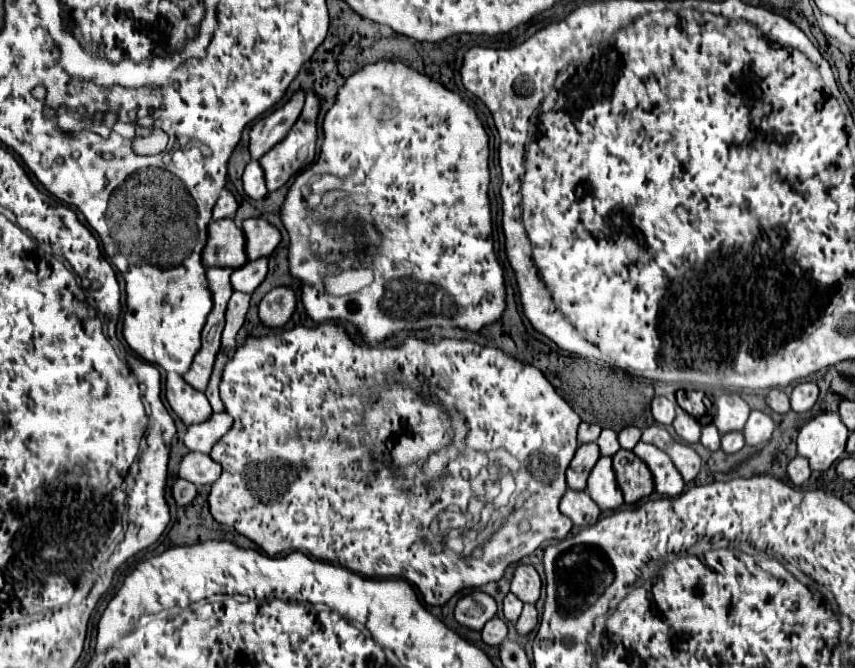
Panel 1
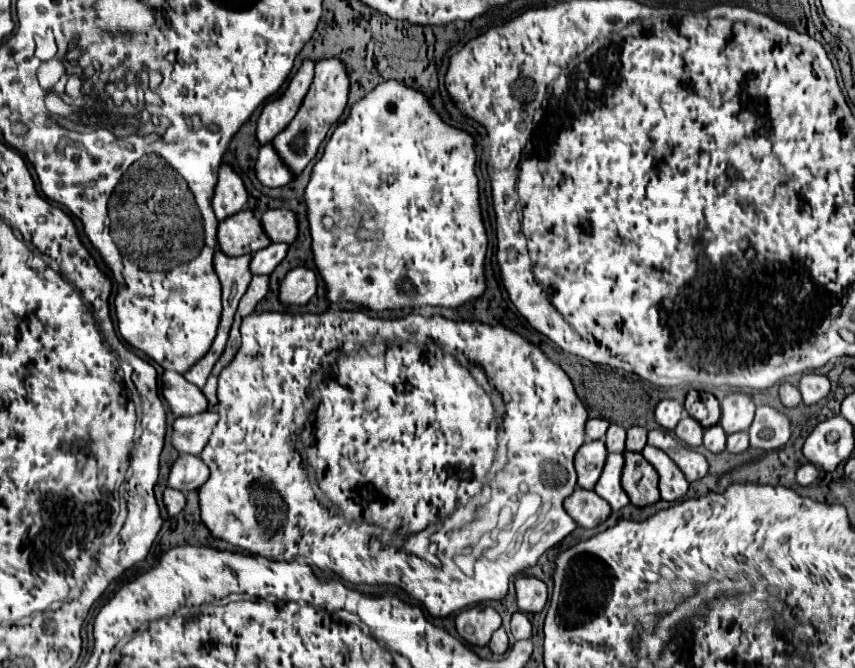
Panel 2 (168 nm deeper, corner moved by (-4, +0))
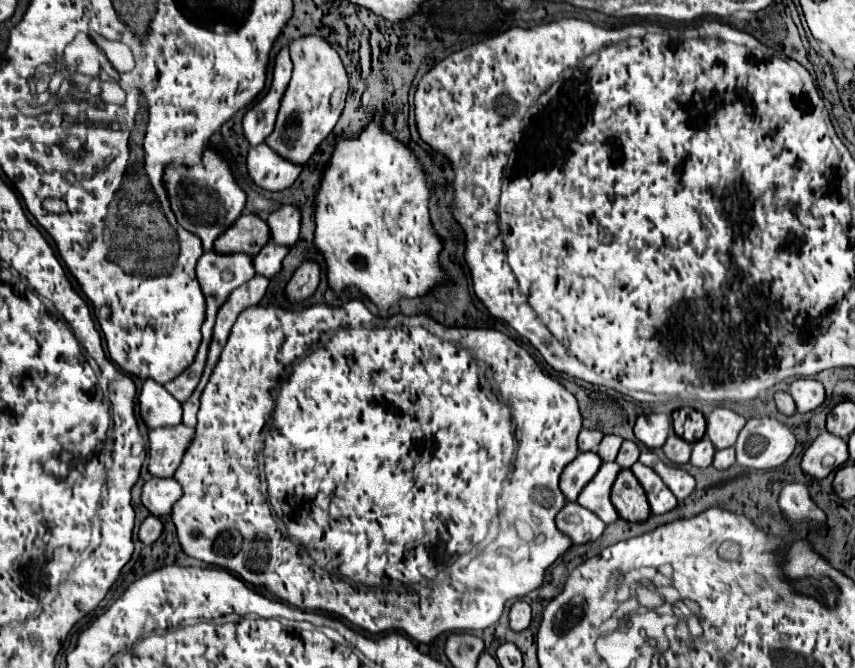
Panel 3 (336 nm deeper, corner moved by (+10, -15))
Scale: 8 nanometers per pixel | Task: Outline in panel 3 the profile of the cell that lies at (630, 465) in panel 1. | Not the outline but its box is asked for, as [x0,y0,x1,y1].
[610,470,650,522]

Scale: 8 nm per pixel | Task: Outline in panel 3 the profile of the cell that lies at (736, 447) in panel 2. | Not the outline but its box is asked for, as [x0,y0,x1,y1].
[712,448,736,470]

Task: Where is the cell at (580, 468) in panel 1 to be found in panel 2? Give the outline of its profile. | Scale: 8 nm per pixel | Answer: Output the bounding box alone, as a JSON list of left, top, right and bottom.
[574,439,606,489]

